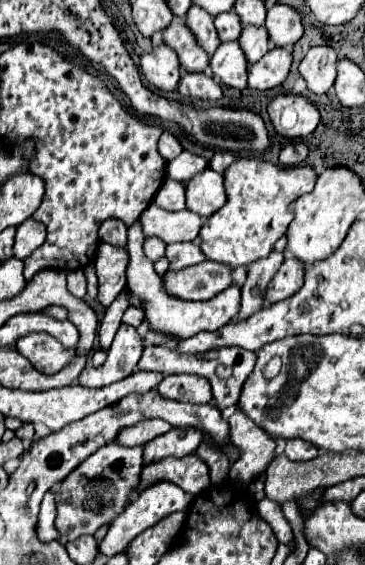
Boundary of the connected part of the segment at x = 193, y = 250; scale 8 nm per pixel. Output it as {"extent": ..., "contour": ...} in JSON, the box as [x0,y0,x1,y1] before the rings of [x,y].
{"extent":[166,243,204,269],"contour":[[[174,243],[166,247],[166,257],[170,259],[170,269],[184,269],[190,265],[200,263],[204,257],[202,249],[198,243]]]}

